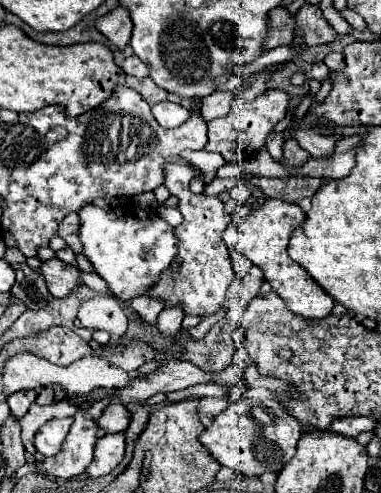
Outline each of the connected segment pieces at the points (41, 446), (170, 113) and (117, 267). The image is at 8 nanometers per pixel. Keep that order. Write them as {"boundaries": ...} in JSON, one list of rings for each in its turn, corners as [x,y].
{"boundaries":[[[[73,417],[49,419],[47,423],[43,423],[35,433],[35,449],[45,457],[55,455],[61,449],[61,443],[69,433],[71,423],[73,423]]],[[[163,101],[163,103],[153,105],[151,113],[157,119],[157,123],[167,129],[179,127],[181,123],[185,123],[189,119],[189,111],[177,103],[171,103],[171,101]]],[[[83,205],[79,211],[79,241],[83,245],[83,255],[93,265],[95,273],[105,279],[113,297],[129,303],[141,297],[159,281],[161,273],[169,267],[177,255],[177,237],[173,227],[159,215],[149,213],[137,205],[121,207],[97,207]]]]}

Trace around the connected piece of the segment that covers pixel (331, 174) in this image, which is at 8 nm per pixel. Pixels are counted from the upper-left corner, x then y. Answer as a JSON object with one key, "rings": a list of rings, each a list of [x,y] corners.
{"rings":[[[345,137],[335,145],[331,159],[309,159],[305,165],[295,167],[295,173],[301,177],[321,177],[321,179],[341,179],[351,173],[355,167],[355,149],[359,147],[361,137]]]}

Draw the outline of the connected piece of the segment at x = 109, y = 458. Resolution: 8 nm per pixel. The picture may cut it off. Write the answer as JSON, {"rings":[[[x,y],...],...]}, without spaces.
{"rings":[[[125,433],[103,435],[95,445],[95,457],[87,467],[87,473],[95,477],[103,477],[111,473],[125,455]]]}

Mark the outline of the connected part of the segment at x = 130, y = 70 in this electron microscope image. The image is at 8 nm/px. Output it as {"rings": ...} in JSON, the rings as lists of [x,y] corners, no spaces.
{"rings":[[[131,55],[131,57],[123,59],[121,67],[125,69],[125,73],[127,73],[127,75],[139,77],[139,79],[141,79],[141,77],[147,77],[147,75],[149,75],[149,69],[147,69],[147,65],[145,65],[143,61],[139,61],[139,57],[135,57],[135,55]]]}

